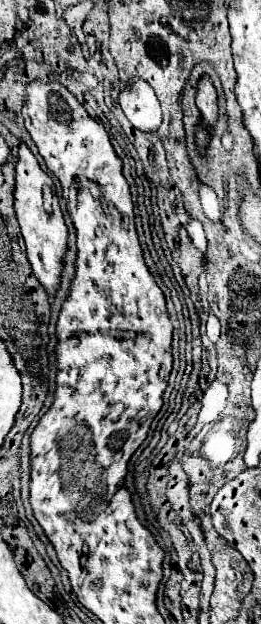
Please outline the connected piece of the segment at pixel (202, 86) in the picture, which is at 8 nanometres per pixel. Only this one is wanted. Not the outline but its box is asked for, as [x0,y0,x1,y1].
[195,77,217,125]

